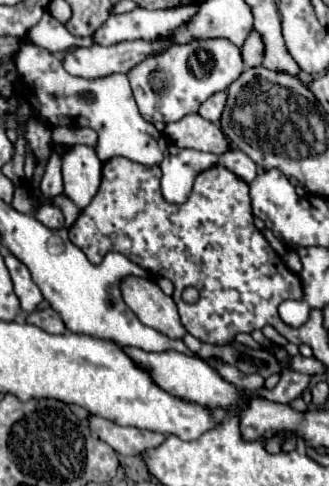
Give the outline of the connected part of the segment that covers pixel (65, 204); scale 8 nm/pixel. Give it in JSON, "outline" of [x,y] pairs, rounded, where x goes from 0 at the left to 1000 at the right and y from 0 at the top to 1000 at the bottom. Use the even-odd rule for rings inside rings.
{"outline":[[[173,403],[155,420],[179,424],[179,428],[191,432],[191,440],[198,440],[198,465],[204,465],[204,469],[234,453],[234,444],[240,444],[240,436],[246,436],[204,403]]]}

